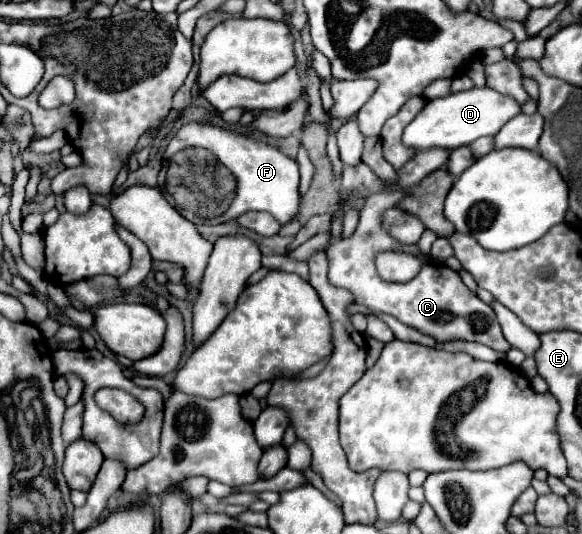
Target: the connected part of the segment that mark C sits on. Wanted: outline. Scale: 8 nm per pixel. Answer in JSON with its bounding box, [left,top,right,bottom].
[329,188,511,352]

